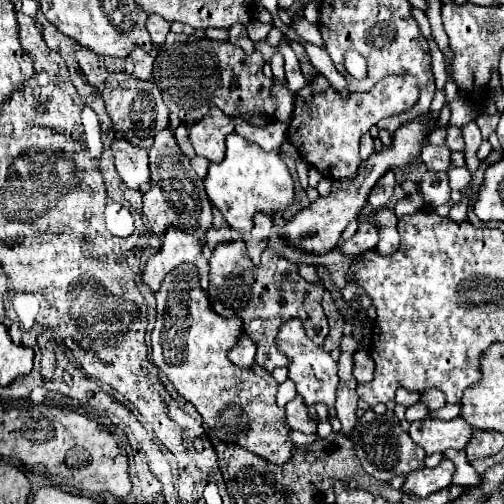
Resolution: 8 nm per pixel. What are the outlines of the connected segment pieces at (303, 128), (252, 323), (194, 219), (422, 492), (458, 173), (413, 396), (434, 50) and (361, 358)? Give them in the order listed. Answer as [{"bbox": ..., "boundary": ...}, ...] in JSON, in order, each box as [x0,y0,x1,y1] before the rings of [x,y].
[{"bbox":[288,75,418,179],"boundary":[[[316,75],[296,93],[294,111],[288,127],[288,141],[298,149],[300,157],[318,173],[330,179],[352,177],[360,165],[358,145],[360,137],[368,133],[380,119],[400,113],[414,105],[418,97],[418,85],[412,77],[386,77],[376,83],[372,93],[350,93],[342,97],[324,75]]]},{"bbox":[208,241,328,371],"boundary":[[[224,241],[218,243],[210,257],[210,285],[208,297],[212,309],[224,317],[240,317],[246,327],[246,335],[256,343],[256,363],[266,371],[274,371],[276,367],[288,367],[288,357],[278,351],[278,331],[282,323],[290,319],[300,319],[306,335],[318,345],[324,345],[328,337],[328,321],[322,311],[322,283],[310,283],[300,277],[298,267],[284,257],[278,257],[270,247],[262,253],[262,261],[258,267],[250,263],[244,241]]]},{"bbox":[142,127,212,239],"boundary":[[[166,127],[154,135],[150,155],[150,175],[152,189],[142,197],[142,213],[146,215],[154,233],[164,233],[168,225],[176,225],[178,229],[190,231],[198,239],[206,237],[208,227],[212,225],[212,205],[204,191],[202,179],[190,167],[190,159],[182,153],[174,139],[172,127]]]},{"bbox":[402,459,456,497],"boundary":[[[444,459],[438,467],[434,469],[420,469],[416,473],[410,473],[406,477],[406,483],[402,487],[404,493],[412,493],[416,497],[426,497],[434,491],[440,491],[452,483],[452,477],[456,473],[456,467],[452,461]]]},{"bbox":[447,166,472,191],"boundary":[[[466,166],[450,167],[447,171],[449,185],[452,190],[463,191],[468,183],[471,182],[472,177]]]},{"bbox":[394,389,420,407],"boundary":[[[398,389],[394,401],[400,403],[400,405],[404,405],[404,407],[410,407],[410,405],[414,405],[418,399],[420,399],[418,393],[412,393],[412,391],[406,391],[406,389]]]},{"bbox":[430,41,446,89],"boundary":[[[430,41],[430,53],[432,53],[432,71],[436,77],[436,87],[444,89],[446,83],[446,71],[444,71],[444,55],[438,49],[438,45],[434,41]]]},{"bbox":[354,349,374,383],"boundary":[[[360,349],[354,357],[354,377],[358,383],[368,383],[374,377],[374,361],[366,349]]]}]

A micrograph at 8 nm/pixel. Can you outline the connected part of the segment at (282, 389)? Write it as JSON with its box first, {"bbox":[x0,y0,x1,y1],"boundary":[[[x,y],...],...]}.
{"bbox":[276,381,296,407],"boundary":[[[284,381],[280,387],[278,387],[278,395],[276,395],[276,403],[278,407],[284,407],[288,401],[292,401],[296,397],[296,387],[292,385],[292,381]]]}

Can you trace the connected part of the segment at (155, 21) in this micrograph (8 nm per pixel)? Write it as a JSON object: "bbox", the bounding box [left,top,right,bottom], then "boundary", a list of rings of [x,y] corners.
{"bbox":[146,15,170,45],"boundary":[[[150,15],[148,21],[146,21],[146,27],[150,31],[150,37],[152,37],[154,45],[162,45],[164,39],[166,39],[166,33],[170,31],[170,23],[160,15]]]}

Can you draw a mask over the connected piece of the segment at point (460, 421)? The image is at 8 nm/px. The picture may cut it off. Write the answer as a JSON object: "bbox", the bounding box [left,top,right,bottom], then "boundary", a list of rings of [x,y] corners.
{"bbox":[408,417,474,455],"boundary":[[[426,417],[422,421],[412,421],[408,433],[426,451],[426,455],[432,455],[446,449],[464,449],[474,429],[472,425],[468,425],[468,421],[464,421],[464,417],[456,417],[450,421]]]}

